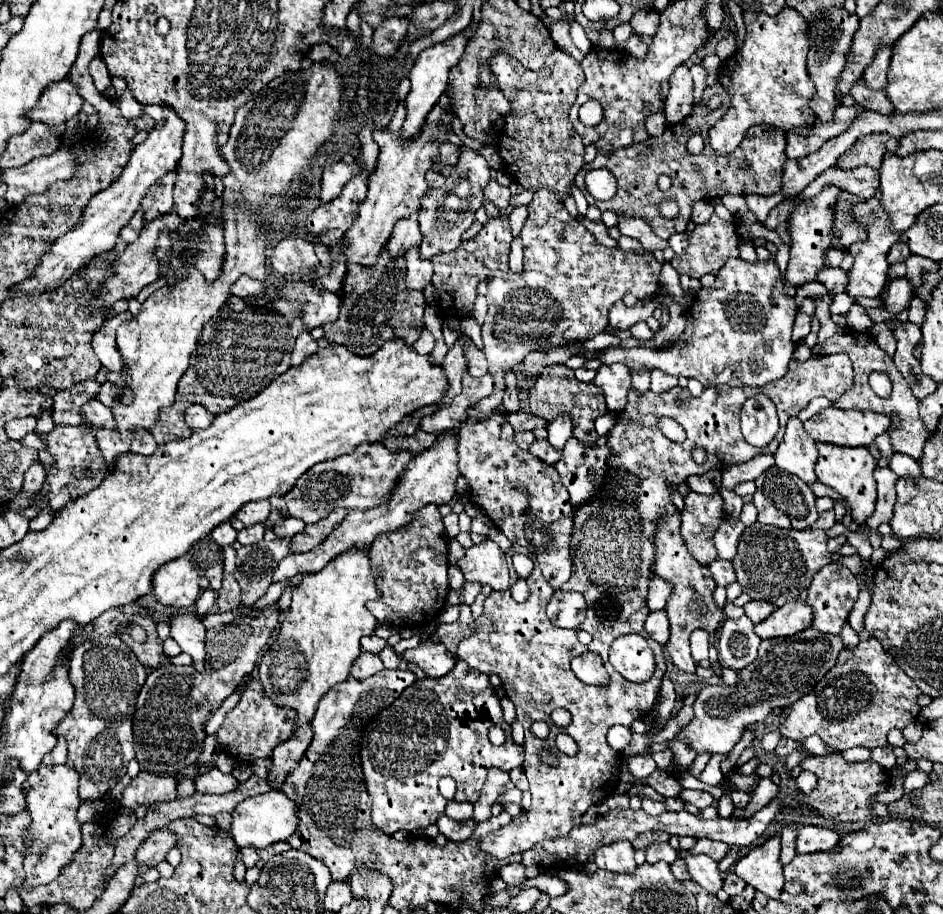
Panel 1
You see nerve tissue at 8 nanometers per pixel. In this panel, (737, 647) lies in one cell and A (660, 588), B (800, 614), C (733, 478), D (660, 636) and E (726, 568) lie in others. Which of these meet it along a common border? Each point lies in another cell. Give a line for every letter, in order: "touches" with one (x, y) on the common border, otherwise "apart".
A: apart
B: touches (756, 633)
C: apart
D: apart
E: apart

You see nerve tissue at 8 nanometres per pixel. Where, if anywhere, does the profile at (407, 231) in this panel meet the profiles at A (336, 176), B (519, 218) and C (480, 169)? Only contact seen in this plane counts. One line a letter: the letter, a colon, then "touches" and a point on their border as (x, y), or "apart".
A: apart
B: apart
C: touches (419, 229)

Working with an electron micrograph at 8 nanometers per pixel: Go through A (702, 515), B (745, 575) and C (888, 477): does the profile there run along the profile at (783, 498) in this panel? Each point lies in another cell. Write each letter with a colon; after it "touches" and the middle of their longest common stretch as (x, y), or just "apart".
A: apart
B: touches (782, 527)
C: apart

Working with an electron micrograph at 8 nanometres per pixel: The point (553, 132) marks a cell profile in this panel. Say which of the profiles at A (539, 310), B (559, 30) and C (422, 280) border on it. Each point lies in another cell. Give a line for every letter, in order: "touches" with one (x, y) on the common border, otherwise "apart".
A: touches (552, 191)
B: touches (568, 53)
C: apart

